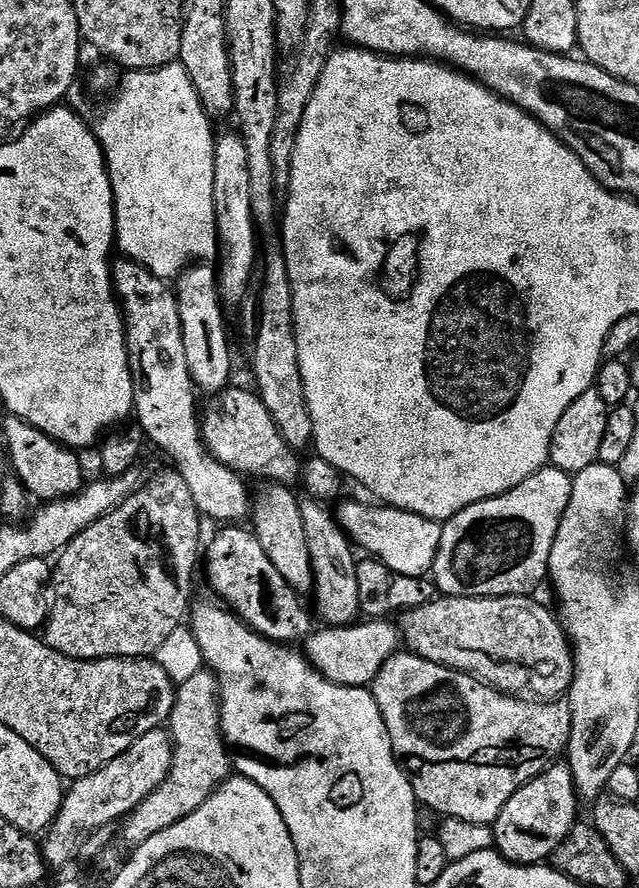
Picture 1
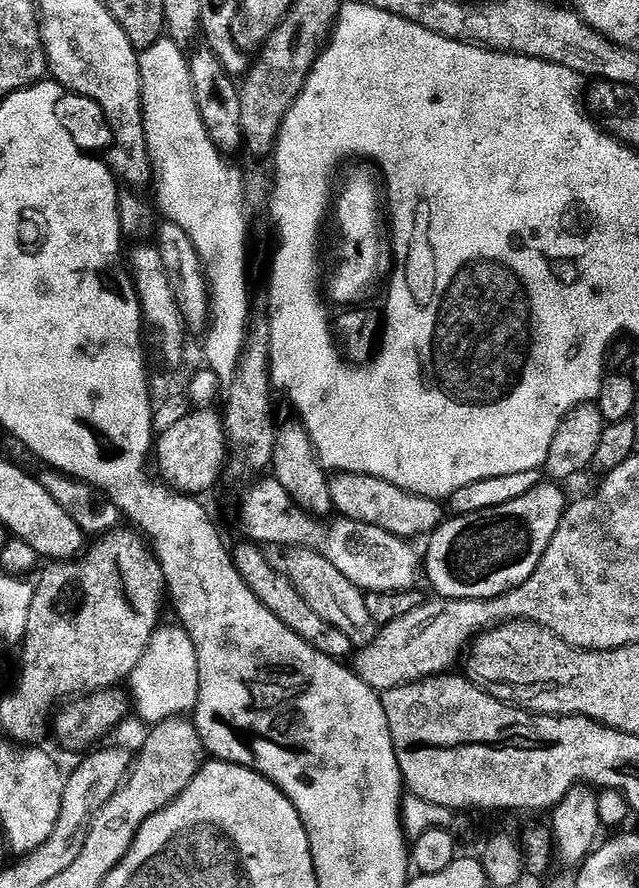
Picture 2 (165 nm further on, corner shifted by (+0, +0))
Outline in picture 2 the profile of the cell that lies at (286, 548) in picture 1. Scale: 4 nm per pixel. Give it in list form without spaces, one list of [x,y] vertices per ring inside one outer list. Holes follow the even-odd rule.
[[[311,554],[289,556],[292,557],[288,560],[286,575],[298,590],[298,594],[302,594],[306,606],[310,606],[310,610],[314,610],[314,614],[318,614],[318,618],[322,618],[322,622],[326,622],[330,626],[338,626],[338,630],[342,630],[342,634],[346,634],[346,638],[350,638],[353,649],[359,650],[370,646],[370,642],[374,642],[378,627],[374,619],[370,618],[365,593],[356,588],[354,582],[343,577],[334,566],[330,566],[330,562],[326,562],[326,558]]]

